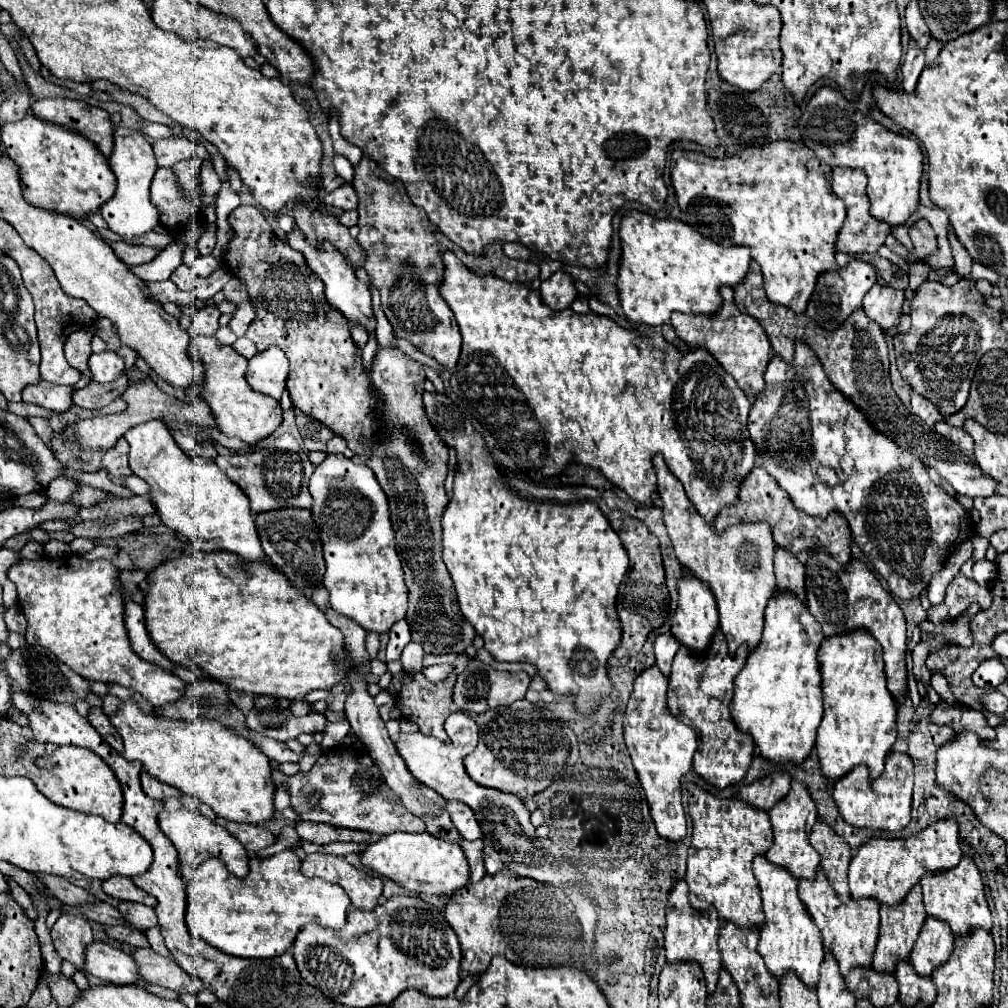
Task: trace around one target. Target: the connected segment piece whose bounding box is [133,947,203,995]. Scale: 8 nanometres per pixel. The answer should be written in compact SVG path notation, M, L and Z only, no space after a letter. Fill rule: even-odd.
M151 947L149 949L135 949L133 959L137 971L145 983L155 983L177 993L191 993L197 995L203 989L203 983L191 977L185 969L181 969L173 959L157 955Z

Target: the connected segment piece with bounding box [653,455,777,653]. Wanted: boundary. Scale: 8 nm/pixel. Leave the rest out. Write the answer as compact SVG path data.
M657 455L653 459L653 467L659 481L665 527L677 559L689 573L699 577L713 591L719 609L719 627L729 643L729 653L733 653L743 643L749 647L749 651L753 651L761 641L765 623L763 611L769 599L777 593L773 573L775 541L771 537L771 529L765 525L733 525L727 529L727 533L715 533L715 529L707 525L699 513L695 513L683 491L683 485L667 469L663 457Z

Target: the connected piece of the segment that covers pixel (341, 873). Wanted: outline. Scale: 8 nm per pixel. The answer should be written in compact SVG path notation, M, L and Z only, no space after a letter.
M325 853L307 855L307 859L301 863L301 873L305 877L321 877L329 883L341 885L353 905L365 911L373 911L377 907L379 895L383 893L383 883L379 877L373 877L365 871L361 873L343 857L333 857Z

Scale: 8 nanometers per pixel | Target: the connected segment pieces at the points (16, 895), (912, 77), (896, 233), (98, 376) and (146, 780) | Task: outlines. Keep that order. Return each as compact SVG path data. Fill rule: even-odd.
M5 876L7 879L7 883L10 888L10 893L14 900L24 909L25 914L35 921L39 913L36 911L36 908L33 904L33 900L29 896L29 894L21 888L11 877Z
M909 43L909 49L905 53L905 59L901 63L901 75L903 75L903 91L905 93L913 93L915 87L917 87L917 79L921 75L925 67L925 55L919 53L919 49L915 49L915 45Z
M901 225L901 229L891 229L891 235L893 235L895 239L899 239L899 241L907 247L907 251L913 249L913 243L911 243L911 239L909 239L909 227L911 227L911 225Z
M103 351L103 353L91 353L89 367L93 371L95 381L107 383L107 381L115 381L121 377L121 373L125 369L125 361L119 353Z
M143 773L141 775L141 787L143 787L145 795L149 795L151 799L167 799L167 797L179 799L181 797L181 793L175 787L169 787L169 785L159 783L157 779L149 777L149 773Z

